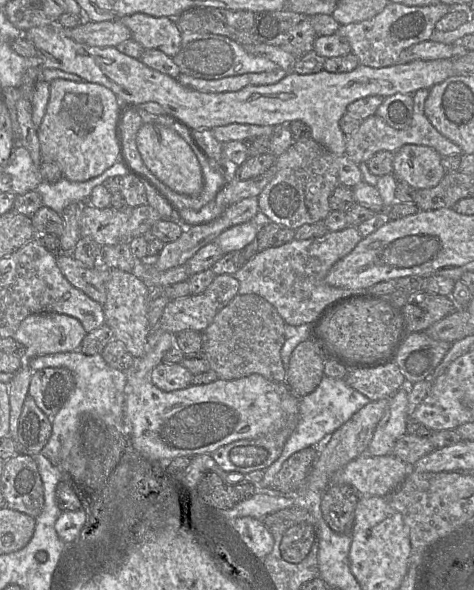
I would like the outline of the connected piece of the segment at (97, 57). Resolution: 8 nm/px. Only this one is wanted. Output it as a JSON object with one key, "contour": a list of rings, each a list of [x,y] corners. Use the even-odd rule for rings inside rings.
{"contour":[[[57,23],[56,25],[32,27],[25,31],[25,38],[33,43],[41,59],[41,72],[42,69],[47,68],[59,69],[76,74],[85,81],[103,85],[110,89],[124,106],[136,106],[148,102],[157,103],[161,108],[146,110],[157,111],[154,114],[169,115],[172,119],[181,120],[195,129],[211,130],[214,127],[234,123],[277,126],[291,121],[302,121],[310,128],[310,136],[334,156],[345,155],[347,137],[340,129],[339,121],[352,102],[368,96],[386,98],[397,93],[412,96],[420,89],[429,90],[448,77],[457,75],[452,59],[417,60],[383,68],[358,65],[354,70],[346,73],[330,73],[321,70],[314,74],[300,75],[295,72],[288,72],[283,79],[274,84],[249,85],[235,92],[202,93],[182,86],[177,79],[149,68],[140,59],[127,56],[118,51],[116,47],[95,47],[78,43],[65,35],[65,29],[71,28],[62,28]]]}

